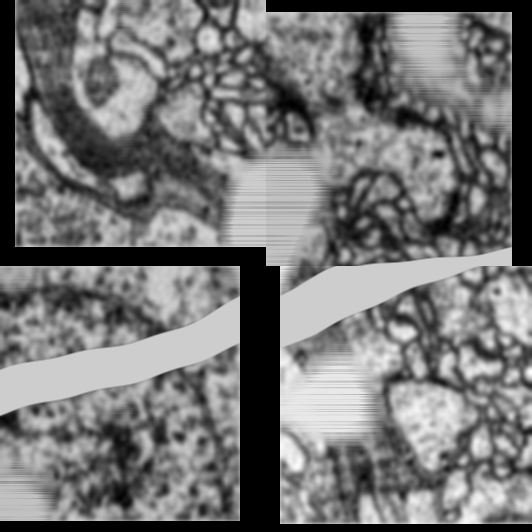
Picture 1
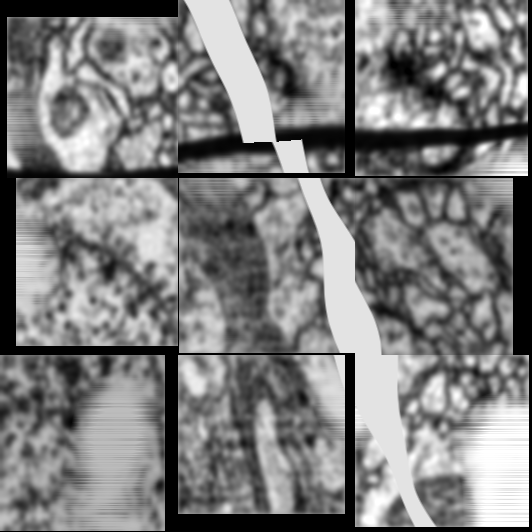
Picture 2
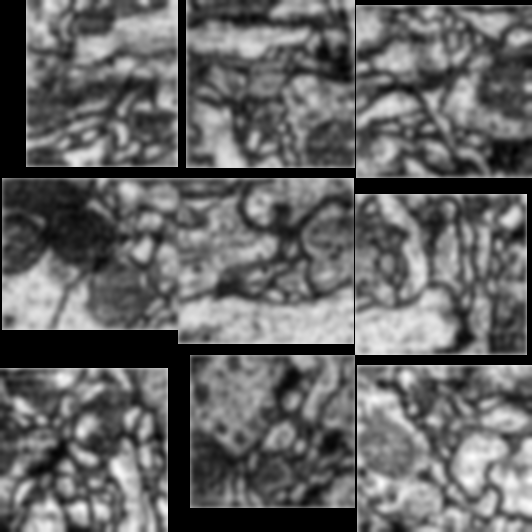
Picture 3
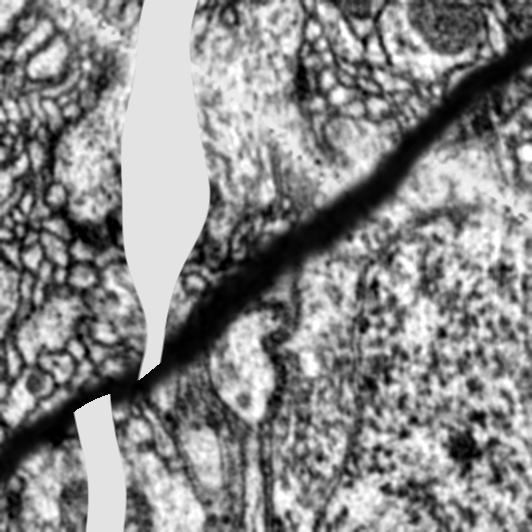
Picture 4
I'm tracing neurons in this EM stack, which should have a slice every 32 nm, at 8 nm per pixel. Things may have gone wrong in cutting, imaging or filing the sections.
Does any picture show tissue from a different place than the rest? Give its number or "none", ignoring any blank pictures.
3

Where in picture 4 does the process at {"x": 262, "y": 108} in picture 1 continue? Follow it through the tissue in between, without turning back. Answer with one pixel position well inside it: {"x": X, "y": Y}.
{"x": 354, "y": 150}

